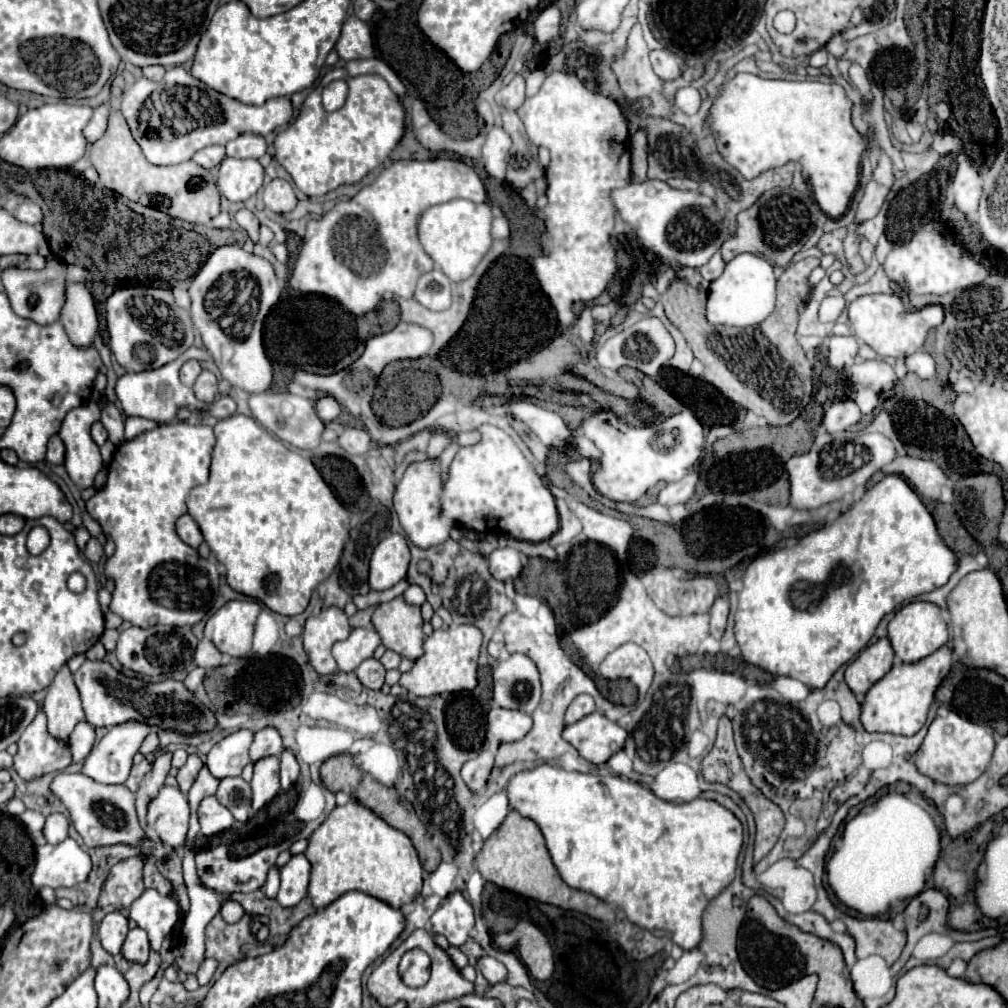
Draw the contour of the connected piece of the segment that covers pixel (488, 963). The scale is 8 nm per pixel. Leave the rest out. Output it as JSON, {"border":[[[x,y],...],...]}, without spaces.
{"border":[[[491,956],[481,958],[477,966],[479,966],[479,970],[483,972],[483,976],[487,978],[489,984],[501,984],[501,982],[507,980],[507,968],[499,960],[495,960]]]}

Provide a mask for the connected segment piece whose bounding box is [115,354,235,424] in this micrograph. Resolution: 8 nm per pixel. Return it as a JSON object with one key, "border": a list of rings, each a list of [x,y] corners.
{"border":[[[185,354],[179,356],[177,360],[161,366],[161,368],[155,368],[155,370],[143,370],[143,372],[127,372],[123,374],[119,380],[117,380],[117,386],[115,386],[115,394],[123,406],[123,412],[125,416],[139,416],[139,418],[147,418],[147,420],[155,420],[157,424],[167,424],[171,420],[175,420],[177,416],[177,410],[179,408],[189,408],[189,410],[207,410],[211,412],[211,416],[215,418],[229,418],[235,414],[235,400],[233,398],[219,398],[211,404],[205,404],[205,402],[199,402],[193,394],[193,390],[189,386],[185,386],[181,380],[179,380],[179,368],[183,366],[183,362],[189,360]]]}

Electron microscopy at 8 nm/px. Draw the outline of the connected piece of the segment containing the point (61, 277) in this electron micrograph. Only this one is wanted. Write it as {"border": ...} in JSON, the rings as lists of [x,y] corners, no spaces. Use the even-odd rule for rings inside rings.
{"border":[[[57,258],[47,260],[45,268],[41,270],[19,270],[19,268],[5,268],[1,270],[5,292],[11,300],[11,308],[17,316],[33,320],[41,326],[53,324],[61,318],[61,310],[67,300],[67,264],[59,262]]]}

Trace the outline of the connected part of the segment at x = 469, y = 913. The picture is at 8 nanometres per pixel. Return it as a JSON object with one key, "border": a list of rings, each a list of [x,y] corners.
{"border":[[[457,890],[451,892],[431,916],[431,930],[443,934],[451,946],[463,946],[475,928],[473,908]]]}

